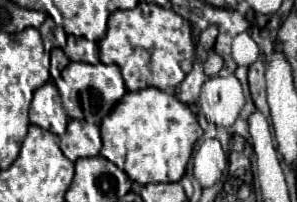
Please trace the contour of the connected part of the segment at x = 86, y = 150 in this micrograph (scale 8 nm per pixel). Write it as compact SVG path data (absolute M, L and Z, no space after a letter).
M69 121L67 133L61 135L61 151L69 161L100 154L102 140L99 126L86 121Z

